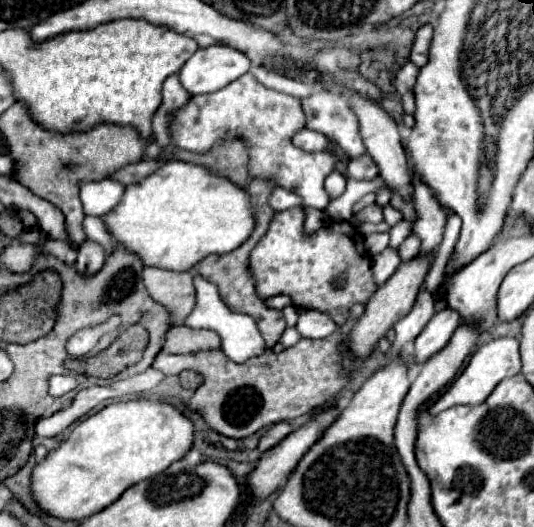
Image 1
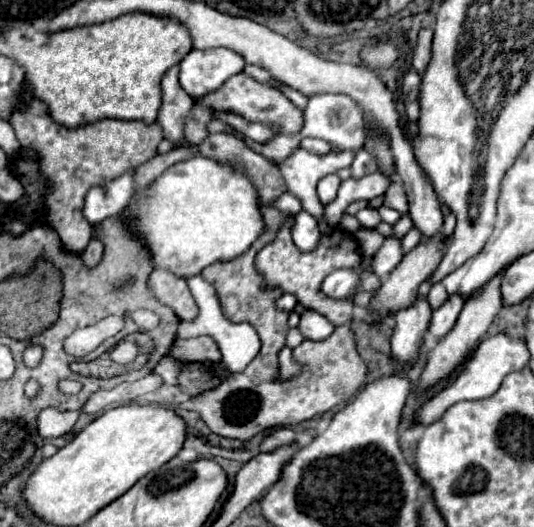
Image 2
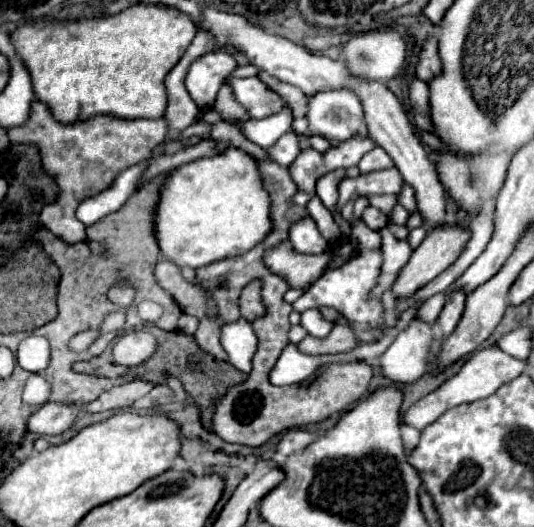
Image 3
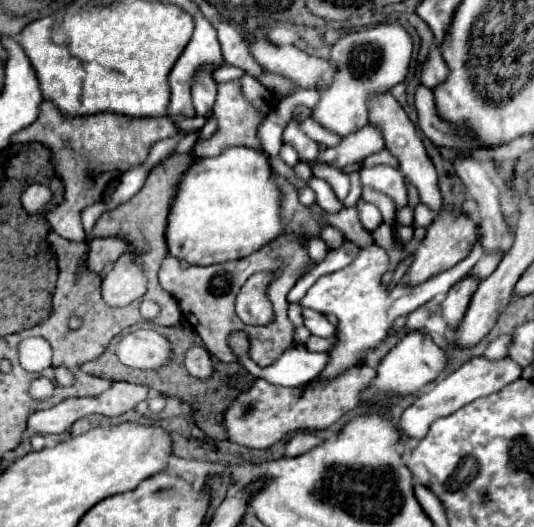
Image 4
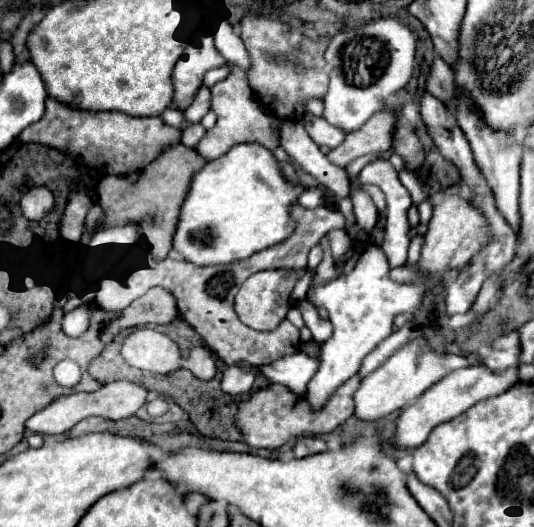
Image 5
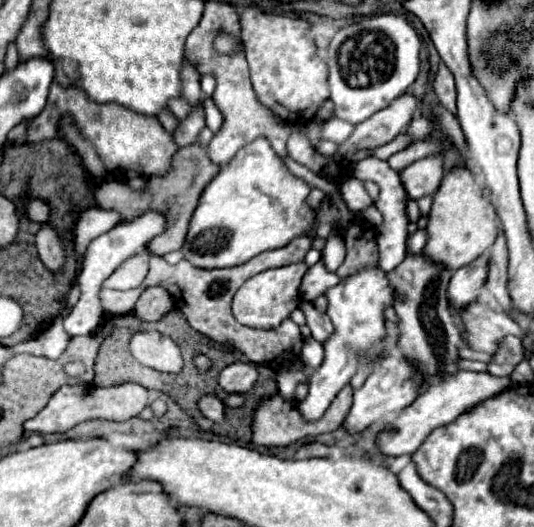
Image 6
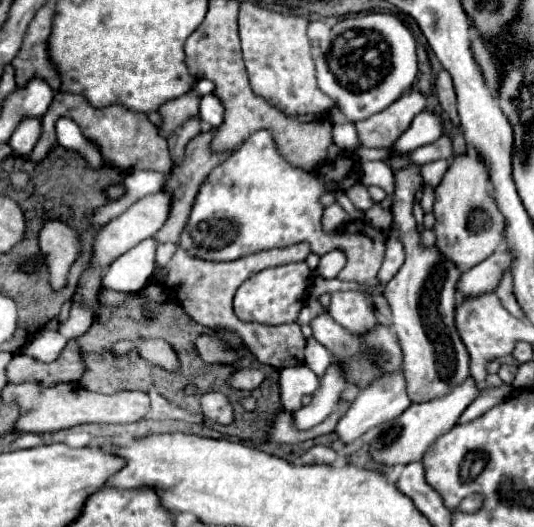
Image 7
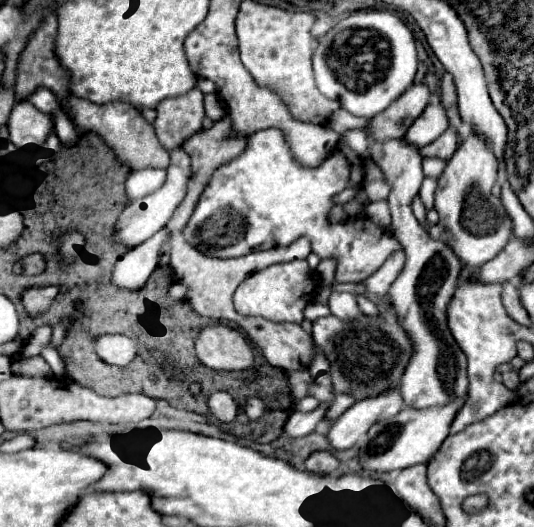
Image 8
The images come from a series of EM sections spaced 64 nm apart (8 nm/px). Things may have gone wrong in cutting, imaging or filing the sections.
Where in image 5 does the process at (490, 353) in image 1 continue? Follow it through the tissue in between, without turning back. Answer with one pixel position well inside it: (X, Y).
(456, 393)

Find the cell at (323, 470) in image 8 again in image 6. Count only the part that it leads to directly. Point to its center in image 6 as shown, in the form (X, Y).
(315, 450)

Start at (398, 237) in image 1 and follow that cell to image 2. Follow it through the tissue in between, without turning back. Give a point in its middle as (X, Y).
(405, 226)

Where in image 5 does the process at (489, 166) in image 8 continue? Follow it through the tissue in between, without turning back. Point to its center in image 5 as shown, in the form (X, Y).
(458, 232)

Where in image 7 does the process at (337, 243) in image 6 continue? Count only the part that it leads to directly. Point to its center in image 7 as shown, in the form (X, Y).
(333, 263)

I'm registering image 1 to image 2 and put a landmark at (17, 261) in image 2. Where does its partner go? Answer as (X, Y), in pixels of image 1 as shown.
(15, 261)

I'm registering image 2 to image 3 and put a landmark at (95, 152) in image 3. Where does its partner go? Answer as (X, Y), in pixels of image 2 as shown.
(101, 151)

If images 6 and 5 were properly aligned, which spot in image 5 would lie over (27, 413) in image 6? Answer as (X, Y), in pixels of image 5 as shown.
(24, 414)

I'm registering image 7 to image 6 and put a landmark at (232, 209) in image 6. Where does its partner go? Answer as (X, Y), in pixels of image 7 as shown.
(228, 202)

